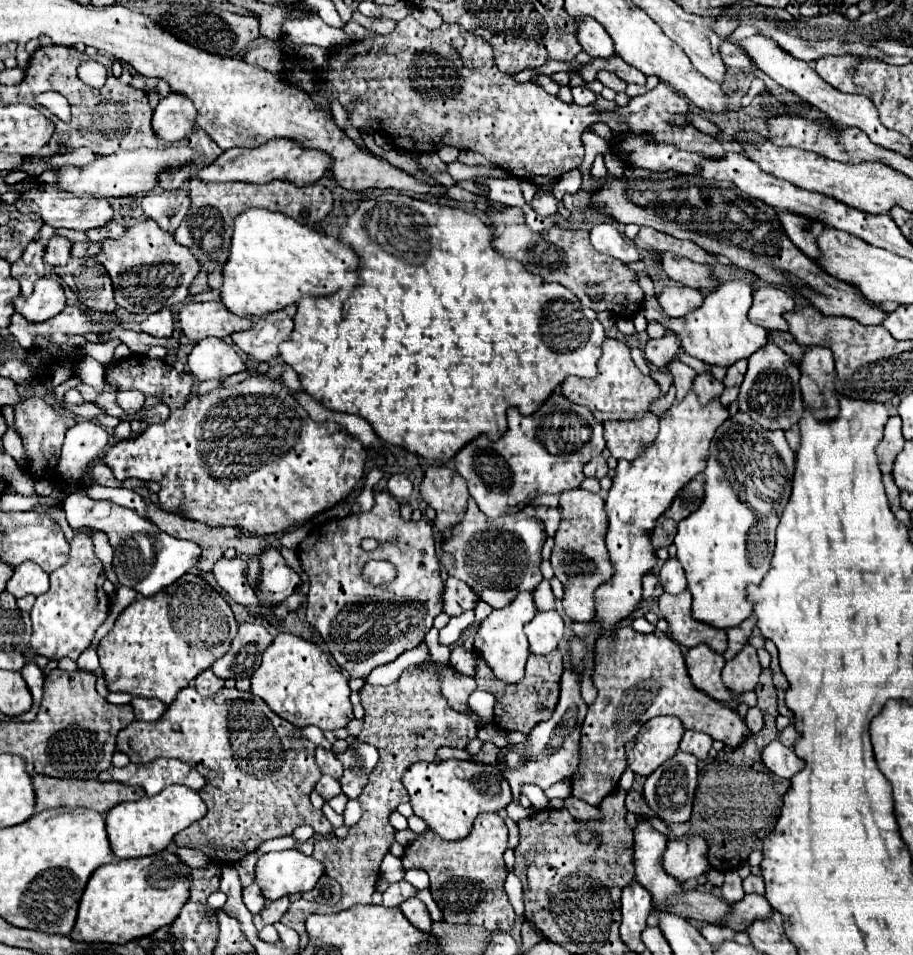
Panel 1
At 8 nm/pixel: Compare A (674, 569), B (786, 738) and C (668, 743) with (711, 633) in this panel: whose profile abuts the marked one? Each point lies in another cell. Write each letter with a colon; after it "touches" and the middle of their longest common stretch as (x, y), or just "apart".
A: touches (676, 593)
B: apart
C: apart

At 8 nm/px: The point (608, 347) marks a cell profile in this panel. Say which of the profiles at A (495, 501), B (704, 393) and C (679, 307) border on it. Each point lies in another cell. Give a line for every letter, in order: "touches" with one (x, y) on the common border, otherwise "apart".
A: touches (580, 404)
B: apart
C: apart

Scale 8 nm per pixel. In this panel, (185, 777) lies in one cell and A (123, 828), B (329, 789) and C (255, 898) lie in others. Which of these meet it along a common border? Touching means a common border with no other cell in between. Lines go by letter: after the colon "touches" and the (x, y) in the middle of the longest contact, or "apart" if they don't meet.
A: touches (170, 785)
B: apart
C: apart

